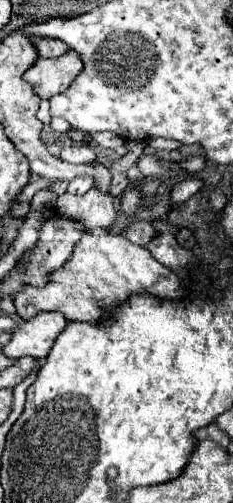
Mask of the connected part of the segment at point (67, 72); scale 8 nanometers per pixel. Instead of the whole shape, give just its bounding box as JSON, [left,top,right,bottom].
[24,52,82,100]

